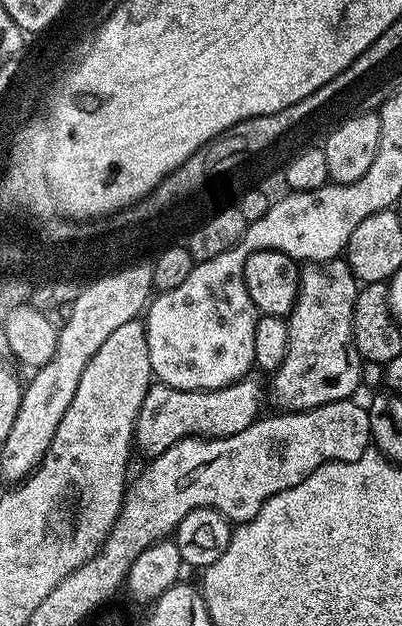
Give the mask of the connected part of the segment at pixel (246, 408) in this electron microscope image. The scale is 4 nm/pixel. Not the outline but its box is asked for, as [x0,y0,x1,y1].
[133,377,262,457]

